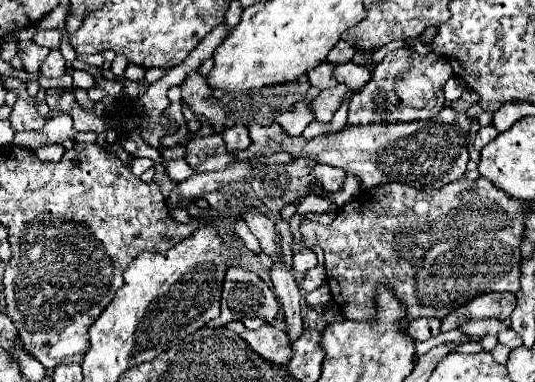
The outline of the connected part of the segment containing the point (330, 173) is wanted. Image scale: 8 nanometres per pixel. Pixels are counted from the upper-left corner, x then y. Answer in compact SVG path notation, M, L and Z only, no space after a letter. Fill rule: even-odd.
M327 164L315 166L313 174L317 176L317 180L323 184L323 188L325 188L327 192L341 192L343 182L345 182L345 178L347 178L345 170L339 170L339 168L333 168L333 166L327 166Z

